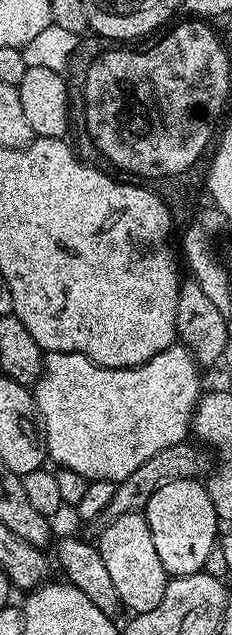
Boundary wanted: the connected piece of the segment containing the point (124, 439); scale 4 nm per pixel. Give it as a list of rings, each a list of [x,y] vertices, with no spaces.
[[[180,345],[163,349],[163,353],[151,357],[151,361],[147,361],[138,367],[104,367],[87,357],[83,357],[79,353],[48,352],[45,355],[45,366],[41,368],[41,377],[32,388],[33,401],[37,405],[39,427],[43,432],[43,442],[48,458],[52,462],[54,459],[57,462],[56,466],[58,468],[66,467],[67,469],[75,469],[75,473],[83,473],[83,477],[90,481],[106,479],[107,482],[114,485],[121,483],[123,477],[128,477],[130,473],[135,473],[135,469],[139,469],[139,465],[143,465],[143,461],[151,461],[151,457],[155,457],[155,453],[159,453],[168,447],[173,447],[177,443],[186,442],[193,422],[193,410],[196,409],[197,401],[203,394],[201,375],[197,371],[200,371],[199,365],[193,360],[193,354],[186,347]]]

